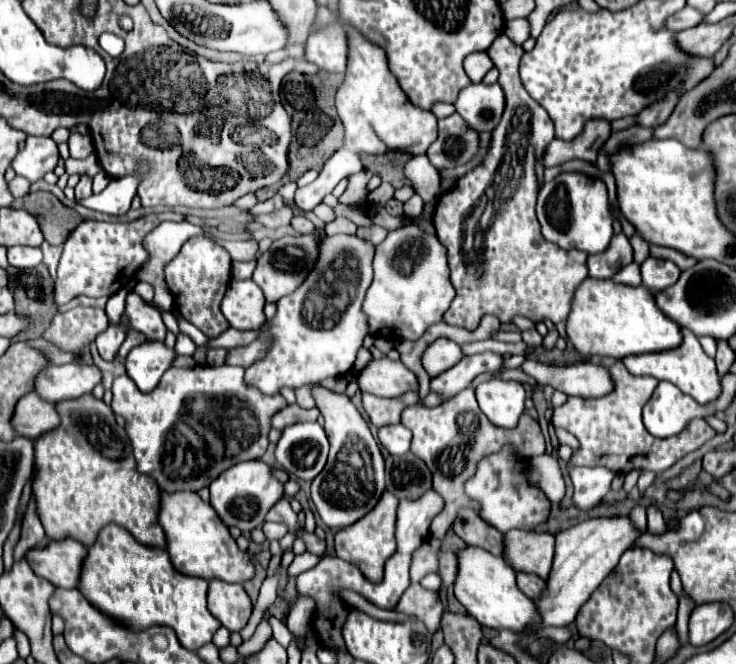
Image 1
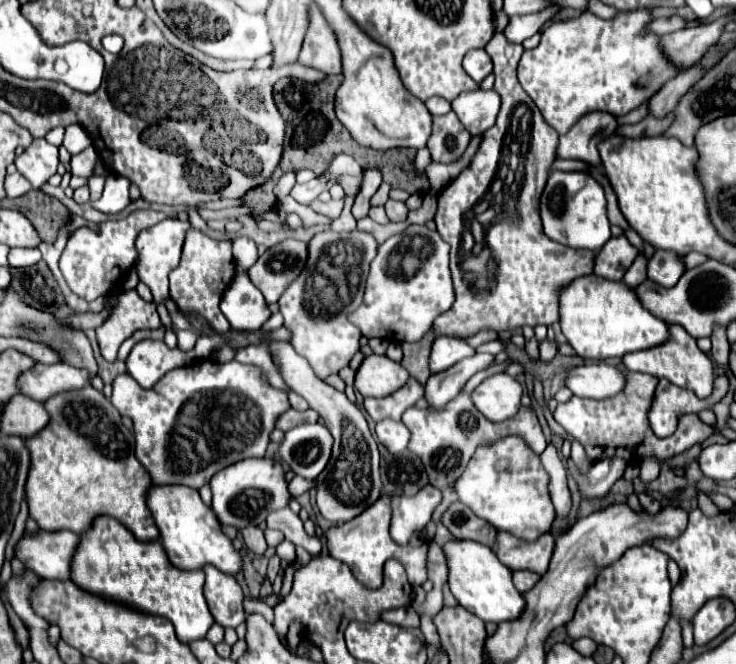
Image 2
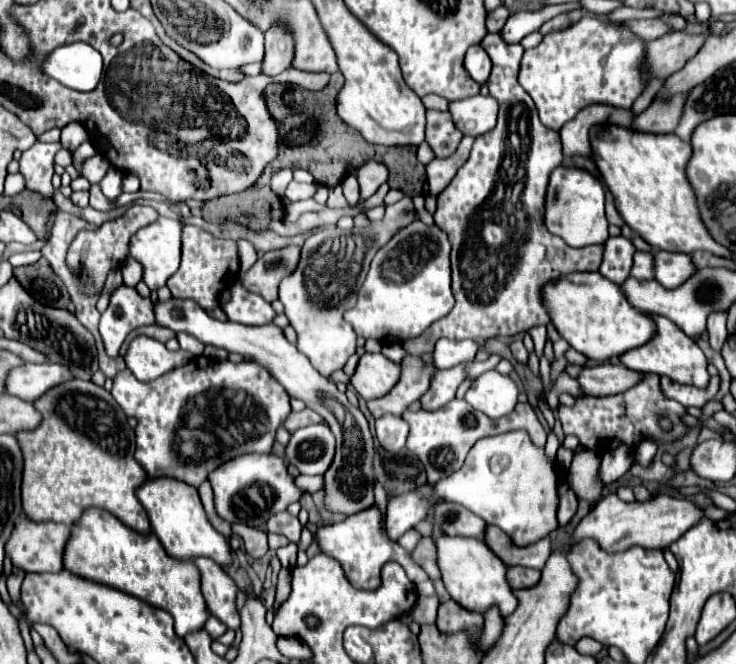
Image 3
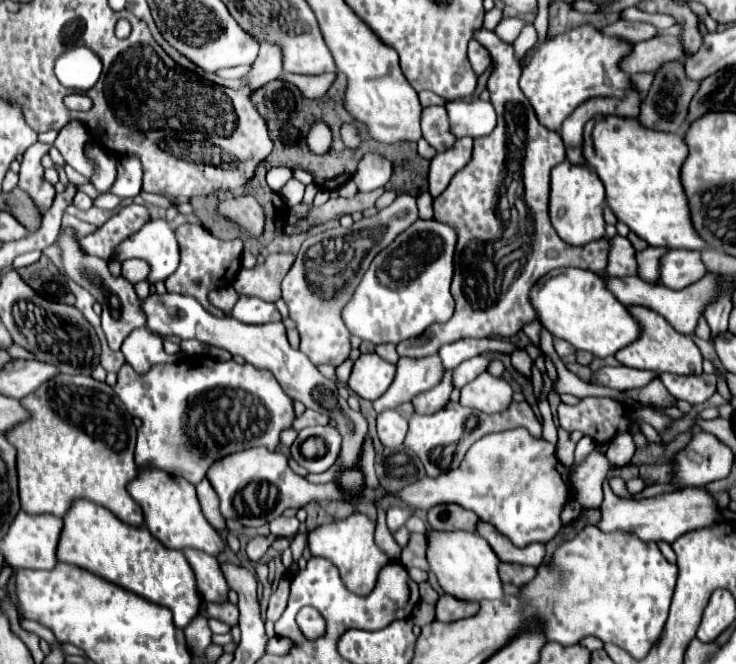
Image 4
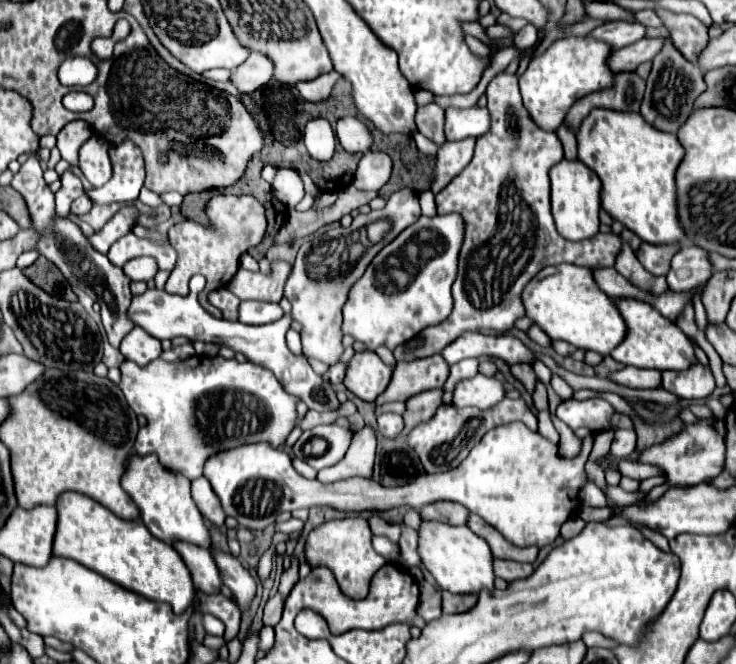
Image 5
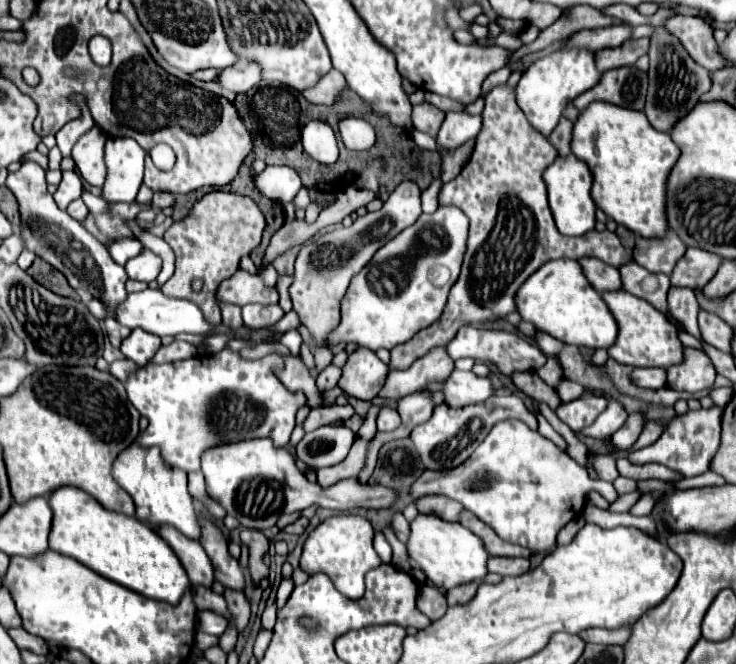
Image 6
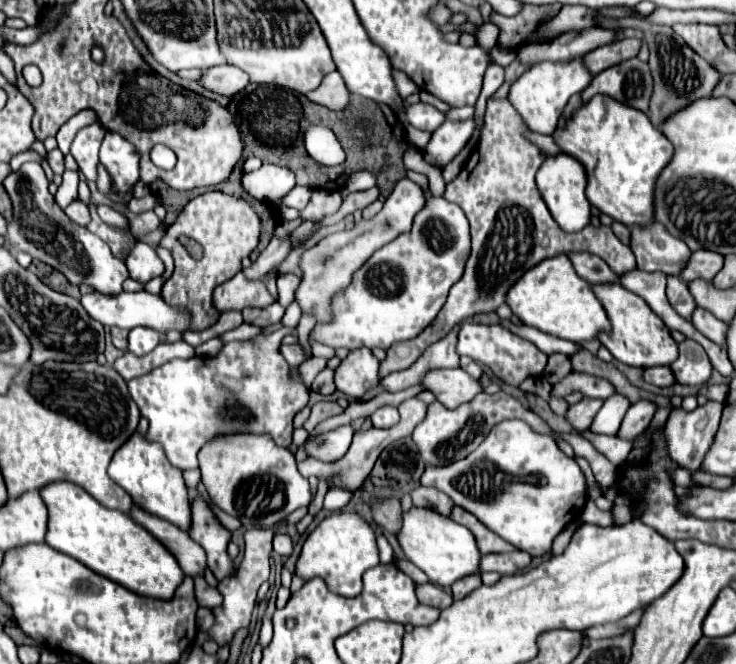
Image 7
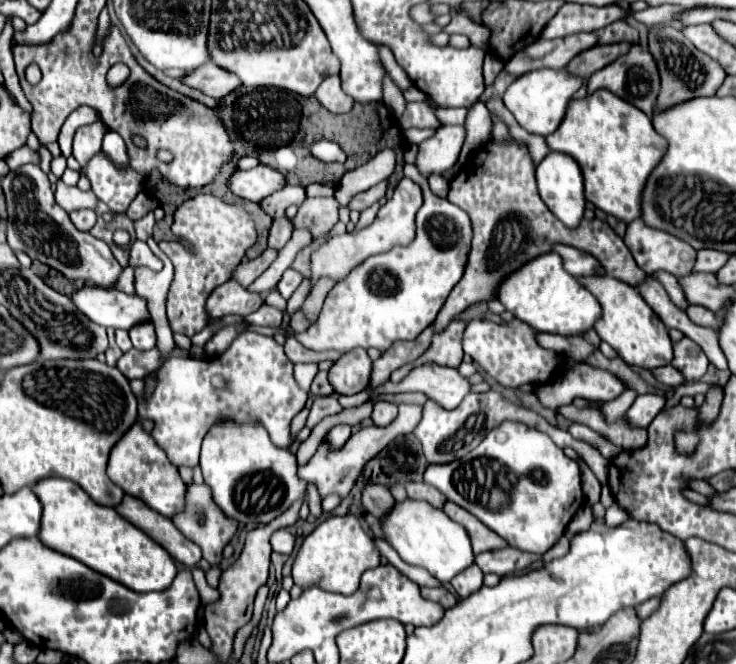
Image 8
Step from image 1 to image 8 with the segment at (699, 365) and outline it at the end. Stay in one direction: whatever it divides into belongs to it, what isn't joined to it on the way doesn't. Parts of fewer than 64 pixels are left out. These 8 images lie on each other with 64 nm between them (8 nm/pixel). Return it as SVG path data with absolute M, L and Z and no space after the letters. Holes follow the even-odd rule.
M580 276L576 278L584 288L592 292L592 296L602 306L602 316L594 324L594 330L602 340L612 344L618 350L620 358L624 358L632 366L640 366L646 370L654 370L658 366L666 366L672 362L672 340L668 336L668 328L660 320L660 316L644 302L640 292L612 276Z

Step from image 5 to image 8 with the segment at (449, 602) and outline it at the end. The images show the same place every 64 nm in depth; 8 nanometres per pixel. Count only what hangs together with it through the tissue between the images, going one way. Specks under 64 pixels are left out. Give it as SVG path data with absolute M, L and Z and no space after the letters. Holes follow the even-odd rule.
M472 564L464 572L460 572L458 576L454 576L450 584L452 584L452 588L456 590L456 594L460 598L466 598L472 592L476 592L478 588L482 588L482 578L484 578L482 570L476 564Z

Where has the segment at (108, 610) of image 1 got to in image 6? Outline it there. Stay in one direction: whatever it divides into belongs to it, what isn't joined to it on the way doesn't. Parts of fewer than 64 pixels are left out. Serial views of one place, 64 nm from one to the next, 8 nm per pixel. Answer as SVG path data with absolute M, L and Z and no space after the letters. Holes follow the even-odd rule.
M60 486L56 492L50 492L46 500L54 514L48 542L58 554L70 556L104 578L142 596L164 600L168 604L178 604L180 594L190 588L190 580L172 548L138 518L106 510L88 496L88 492L74 486Z

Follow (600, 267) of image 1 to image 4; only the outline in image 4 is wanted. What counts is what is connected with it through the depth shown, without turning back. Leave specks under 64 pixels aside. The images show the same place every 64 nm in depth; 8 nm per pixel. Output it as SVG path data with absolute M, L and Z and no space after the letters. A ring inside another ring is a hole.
M622 236L612 238L612 248L610 248L610 256L608 256L606 274L618 276L618 278L622 278L622 276L636 276L638 274L636 250Z

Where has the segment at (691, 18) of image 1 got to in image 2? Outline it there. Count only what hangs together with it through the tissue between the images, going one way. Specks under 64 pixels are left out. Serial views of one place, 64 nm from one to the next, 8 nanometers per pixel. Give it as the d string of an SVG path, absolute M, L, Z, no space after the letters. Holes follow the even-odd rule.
M670 16L670 18L656 18L652 20L646 28L656 34L656 36L662 36L662 34L670 34L670 32L676 32L680 28L684 28L684 20L680 16Z

